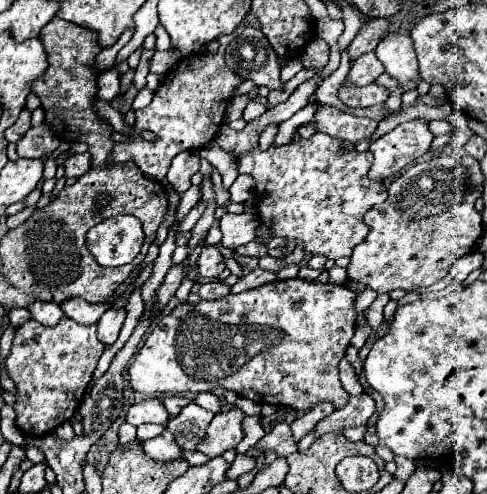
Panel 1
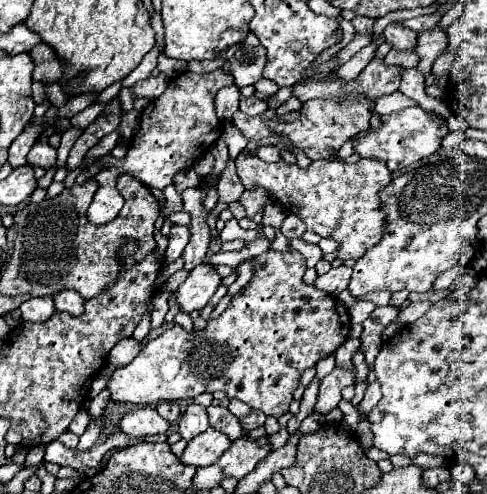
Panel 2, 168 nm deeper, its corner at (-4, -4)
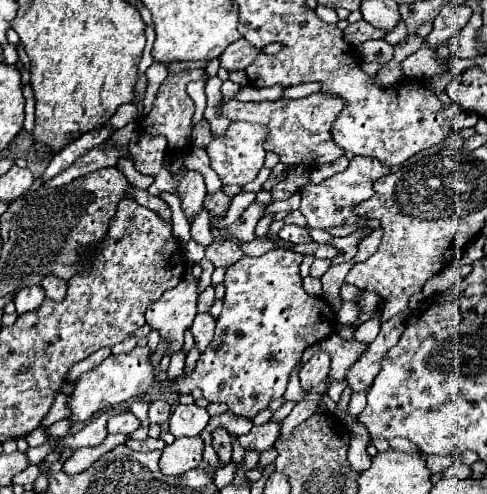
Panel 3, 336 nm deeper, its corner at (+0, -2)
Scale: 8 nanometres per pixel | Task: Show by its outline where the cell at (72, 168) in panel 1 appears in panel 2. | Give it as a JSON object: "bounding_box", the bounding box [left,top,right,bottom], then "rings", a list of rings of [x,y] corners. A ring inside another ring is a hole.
{"bounding_box":[88,69,234,223],"rings":[[[216,69],[212,73],[188,71],[170,79],[168,89],[144,107],[140,115],[140,129],[132,139],[128,155],[124,159],[114,159],[112,155],[100,159],[104,165],[110,167],[106,167],[94,177],[100,183],[100,189],[94,195],[92,205],[88,207],[88,219],[92,223],[110,223],[118,215],[120,195],[114,187],[118,175],[130,173],[148,187],[164,189],[166,185],[172,183],[172,177],[178,171],[192,167],[196,159],[204,155],[204,151],[208,151],[222,133],[222,123],[214,113],[214,95],[222,87],[232,83],[234,83],[232,75],[224,73],[222,69]]]}

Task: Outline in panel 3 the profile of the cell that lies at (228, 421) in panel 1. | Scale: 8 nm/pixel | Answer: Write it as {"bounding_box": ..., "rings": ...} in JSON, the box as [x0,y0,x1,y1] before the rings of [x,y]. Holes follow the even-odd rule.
{"bounding_box":[160,437,204,475],"rings":[[[178,437],[174,443],[166,445],[160,457],[160,469],[166,475],[180,475],[200,465],[204,453],[204,439],[196,437]]]}

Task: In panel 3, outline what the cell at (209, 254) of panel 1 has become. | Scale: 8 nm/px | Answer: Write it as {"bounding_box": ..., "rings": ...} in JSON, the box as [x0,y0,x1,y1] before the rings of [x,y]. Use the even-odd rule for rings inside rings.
{"bounding_box":[146,273,200,353],"rings":[[[190,273],[184,275],[174,289],[168,289],[146,311],[146,323],[152,329],[158,329],[168,341],[166,353],[174,353],[184,345],[184,331],[196,317],[196,301],[200,295],[198,283],[200,279],[192,277]]]}

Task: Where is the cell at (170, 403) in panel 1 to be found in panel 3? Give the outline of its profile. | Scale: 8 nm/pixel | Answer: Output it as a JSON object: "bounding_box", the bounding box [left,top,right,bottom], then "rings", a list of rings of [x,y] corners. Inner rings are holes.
{"bounding_box":[148,401,170,425],"rings":[[[152,401],[150,409],[148,409],[148,415],[150,415],[150,423],[162,425],[170,417],[170,405],[166,401]]]}

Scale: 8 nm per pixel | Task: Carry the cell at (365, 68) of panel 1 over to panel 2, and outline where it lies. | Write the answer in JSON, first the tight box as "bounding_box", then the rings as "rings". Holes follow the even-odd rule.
{"bounding_box":[384,47,420,69],"rings":[[[416,47],[412,49],[406,49],[406,51],[398,51],[398,49],[392,49],[386,59],[384,59],[388,65],[398,65],[398,67],[406,67],[406,69],[412,69],[420,63],[420,57],[416,53]]]}

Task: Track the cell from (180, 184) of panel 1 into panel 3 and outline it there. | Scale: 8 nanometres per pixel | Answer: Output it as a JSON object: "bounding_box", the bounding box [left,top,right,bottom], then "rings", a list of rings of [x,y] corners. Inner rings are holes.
{"bounding_box":[178,171,206,221],"rings":[[[188,171],[178,185],[178,197],[182,201],[182,211],[186,219],[194,221],[194,217],[204,209],[204,197],[206,197],[204,177],[198,171]]]}

